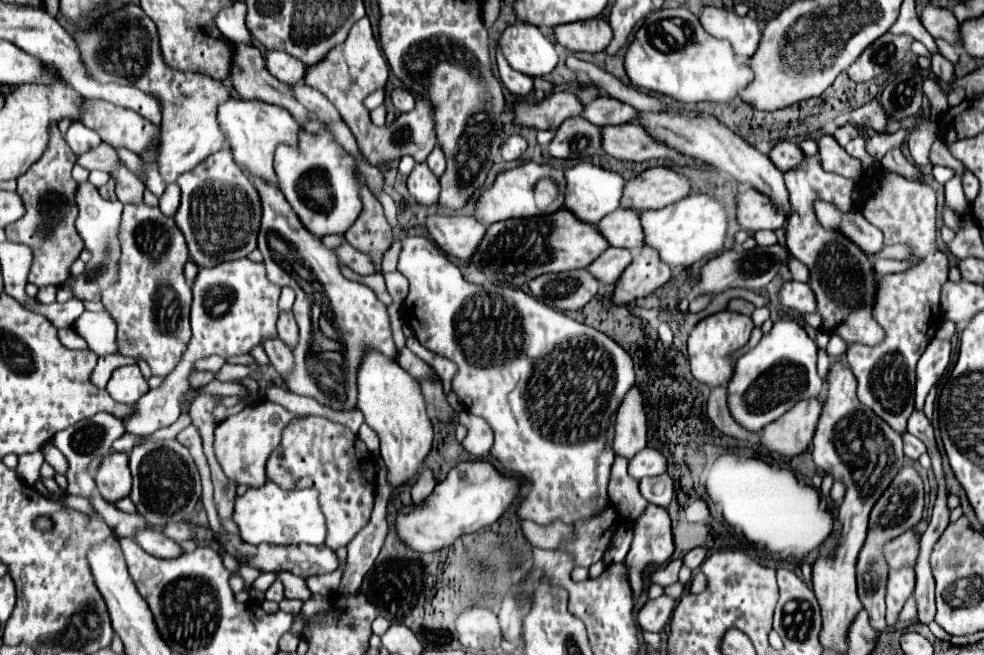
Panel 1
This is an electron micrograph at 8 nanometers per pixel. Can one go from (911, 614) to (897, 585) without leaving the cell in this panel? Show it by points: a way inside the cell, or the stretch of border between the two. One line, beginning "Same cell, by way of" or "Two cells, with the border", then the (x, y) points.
Two cells, with the border (898, 624), (898, 617), (901, 613), (901, 610), (903, 609), (903, 606), (905, 605), (905, 602), (913, 595)

